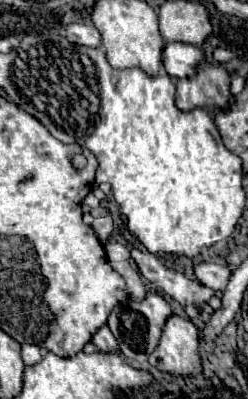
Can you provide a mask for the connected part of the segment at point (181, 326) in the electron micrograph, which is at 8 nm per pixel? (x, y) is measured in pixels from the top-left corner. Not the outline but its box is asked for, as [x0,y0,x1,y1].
[150,314,202,378]

